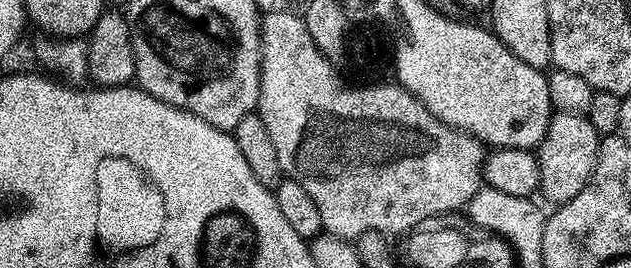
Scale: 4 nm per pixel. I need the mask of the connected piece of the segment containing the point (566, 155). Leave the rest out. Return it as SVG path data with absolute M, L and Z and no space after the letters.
M552 112L551 122L543 136L543 142L537 147L537 156L539 158L539 193L547 201L552 201L552 206L563 205L573 195L581 192L581 187L589 183L589 179L595 170L595 164L599 158L599 142L601 134L589 123L589 119L581 113L560 113Z

